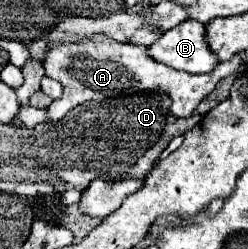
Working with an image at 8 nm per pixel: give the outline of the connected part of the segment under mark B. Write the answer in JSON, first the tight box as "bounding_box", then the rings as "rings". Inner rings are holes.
{"bounding_box":[148,20,218,74],"rings":[[[184,20],[182,24],[178,24],[178,28],[164,32],[162,38],[150,46],[148,54],[154,60],[158,60],[174,70],[182,70],[182,72],[190,72],[190,74],[206,74],[218,64],[218,58],[214,56],[214,52],[210,52],[210,46],[206,44],[206,26],[196,20]]]}

